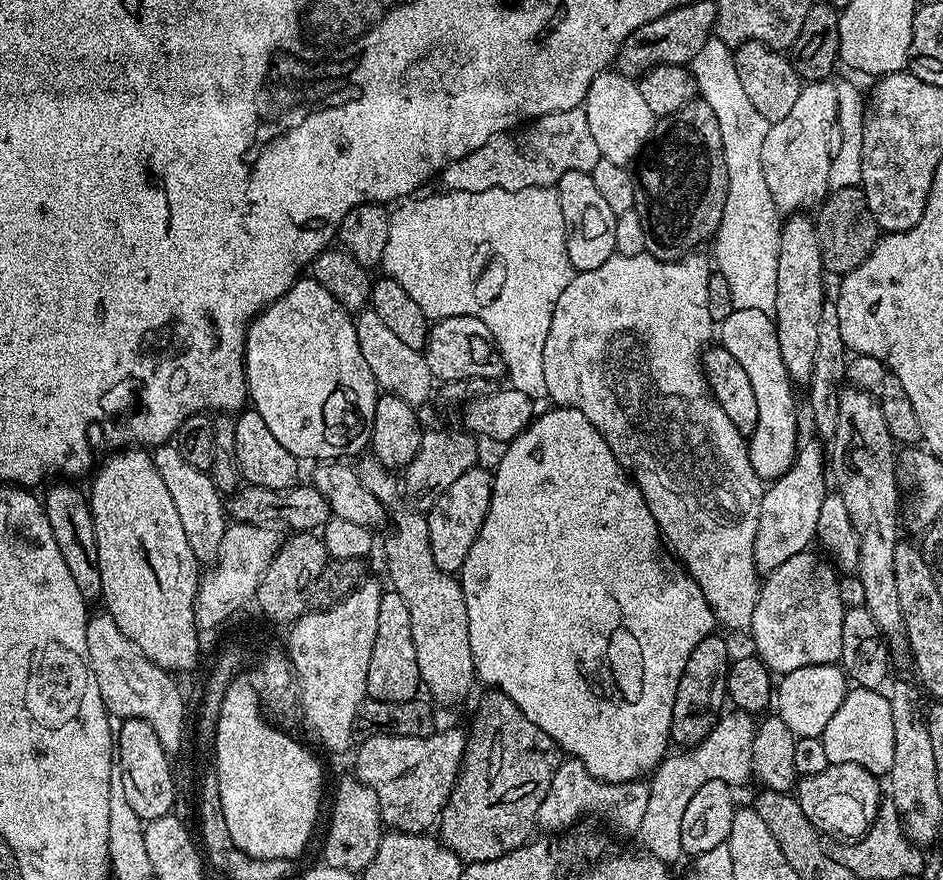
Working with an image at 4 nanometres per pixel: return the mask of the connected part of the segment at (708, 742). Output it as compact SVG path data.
M727 709L702 743L691 747L689 754L667 755L653 771L648 782L645 815L636 835L647 853L667 864L683 855L681 846L682 817L694 794L712 781L722 781L738 788L752 776L753 744L756 722L753 715L740 709Z

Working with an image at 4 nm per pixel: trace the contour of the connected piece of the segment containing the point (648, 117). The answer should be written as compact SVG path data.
M605 70L597 74L594 82L590 82L590 90L582 107L586 119L590 121L590 130L594 134L594 143L598 146L601 157L625 166L631 165L640 155L657 122L650 105L642 98L639 83L615 70Z

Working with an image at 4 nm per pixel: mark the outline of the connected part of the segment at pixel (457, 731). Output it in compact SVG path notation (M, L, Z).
M457 726L445 732L435 731L430 736L386 736L383 734L369 735L369 740L364 740L355 749L356 769L354 775L361 780L374 794L378 794L380 818L389 829L398 832L427 833L428 828L440 819L440 811L446 806L450 794L460 776L460 764L464 760L464 751L468 745L468 738L463 727Z

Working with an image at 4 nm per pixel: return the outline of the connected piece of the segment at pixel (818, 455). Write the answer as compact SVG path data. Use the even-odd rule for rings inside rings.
M816 440L805 445L803 443L797 449L795 462L791 464L790 470L765 489L758 534L754 542L755 568L762 576L773 572L795 554L807 551L815 541L816 523L822 502L828 493L826 450L820 444L822 442Z

